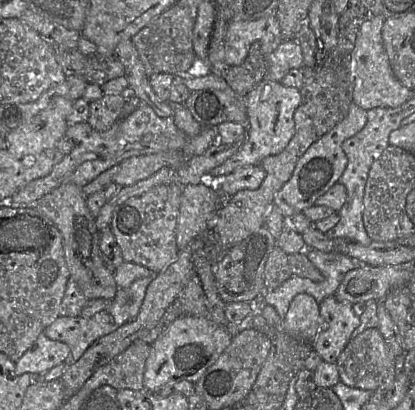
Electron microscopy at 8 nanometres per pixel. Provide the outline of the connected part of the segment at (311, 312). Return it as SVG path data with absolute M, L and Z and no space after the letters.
M307 293L296 295L283 318L283 330L292 336L312 343L320 325L320 307Z

